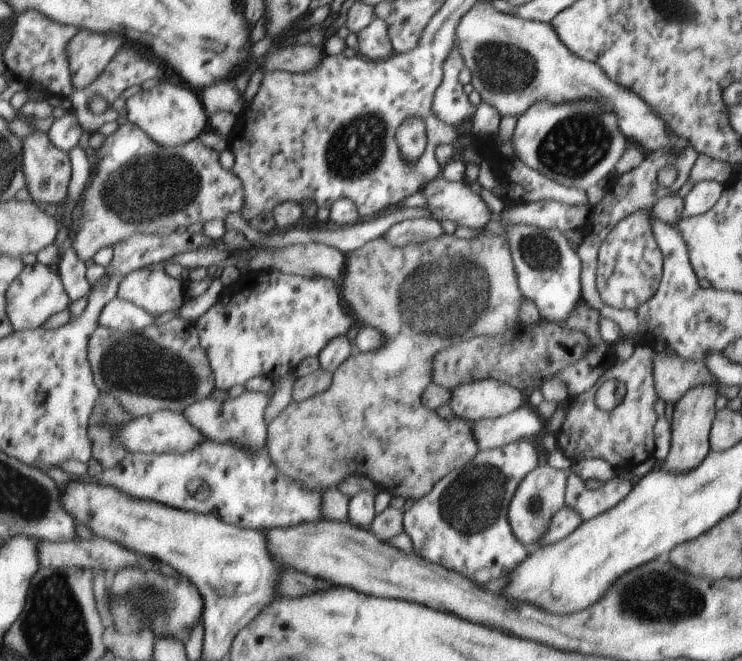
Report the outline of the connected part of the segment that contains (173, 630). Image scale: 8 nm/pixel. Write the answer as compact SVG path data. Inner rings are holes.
M126 568L118 574L110 595L111 619L116 620L118 632L132 634L144 628L152 628L157 636L172 634L183 638L184 632L194 630L206 612L206 602L198 586L190 578L172 578L158 570ZM160 632L160 634L158 634Z

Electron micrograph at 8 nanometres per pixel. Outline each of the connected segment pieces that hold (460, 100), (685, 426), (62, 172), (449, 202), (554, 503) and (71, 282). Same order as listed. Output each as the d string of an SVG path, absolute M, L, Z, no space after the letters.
M455 42L450 55L446 56L441 87L434 95L434 113L450 127L457 127L458 122L462 122L466 118L472 120L474 118L472 114L476 113L476 106L472 106L468 102L468 96L464 94L464 90L460 88L460 82L458 82L458 74L464 66L464 59L462 52L458 52Z
M706 384L706 386L696 386L690 392L678 400L678 404L673 410L673 421L671 425L672 440L670 452L662 464L662 470L666 472L690 472L698 468L706 456L709 455L709 436L712 433L713 420L717 416L716 398L719 398L716 384Z
M37 131L36 134L24 138L24 170L28 178L28 189L32 200L36 202L50 202L50 204L64 204L70 194L74 164L72 156L65 150L58 148L50 140L49 133Z
M434 178L422 190L426 196L426 210L436 222L450 220L458 226L482 230L492 212L478 194L474 194L464 181Z
M540 464L526 474L509 506L509 520L512 523L514 536L518 537L522 546L539 544L542 536L549 531L553 516L565 506L566 482L568 470L556 469L546 464Z
M68 244L63 249L64 258L61 262L60 273L71 299L82 300L84 296L91 294L93 284L88 280L89 266L80 258L74 250L74 245Z

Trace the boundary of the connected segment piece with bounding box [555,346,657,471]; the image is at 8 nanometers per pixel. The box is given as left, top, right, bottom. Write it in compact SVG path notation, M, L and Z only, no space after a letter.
M634 346L634 352L625 361L618 361L606 372L606 380L624 382L626 394L622 402L611 411L600 410L594 402L596 391L605 380L598 380L589 391L573 396L575 401L567 412L561 428L556 432L557 448L570 462L599 457L607 460L616 470L632 470L636 464L643 466L654 450L654 424L656 392L652 382L652 351L648 346Z

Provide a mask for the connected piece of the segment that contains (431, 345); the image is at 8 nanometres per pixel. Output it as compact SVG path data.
M444 235L438 240L426 240L426 244L408 244L404 248L394 248L386 238L378 237L368 244L364 244L362 248L350 252L346 257L346 268L344 271L342 283L342 296L346 292L346 302L350 306L350 310L354 312L354 316L358 316L358 322L366 324L372 328L376 328L382 338L384 344L374 350L374 352L355 352L350 355L346 362L342 362L338 370L334 372L331 385L320 394L303 400L302 402L293 402L272 424L269 424L268 446L270 447L270 456L274 464L288 476L292 478L296 484L300 482L304 488L310 488L318 494L322 494L328 488L338 488L338 485L351 476L359 476L357 473L364 475L369 481L393 496L402 497L404 500L412 499L418 502L424 496L428 496L437 483L440 483L446 475L453 470L458 470L466 466L477 455L478 444L474 440L472 434L472 421L463 419L458 415L451 420L444 420L438 416L437 412L432 412L428 407L422 404L422 393L429 387L432 376L432 364L437 358L438 352L442 352L444 348L450 348L450 345L458 344L465 340L472 340L484 335L485 337L493 337L496 335L504 335L512 333L518 328L518 312L524 300L524 295L520 294L518 284L516 284L517 268L514 266L514 257L512 246L508 244L506 236L478 236L473 239L459 239L455 235Z

